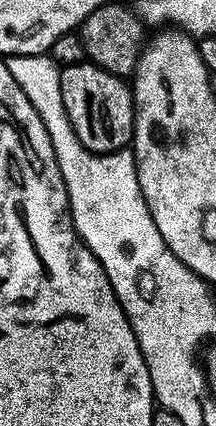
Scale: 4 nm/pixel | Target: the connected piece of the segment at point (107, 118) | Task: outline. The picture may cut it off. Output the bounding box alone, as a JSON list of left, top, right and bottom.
[61,63,135,155]

